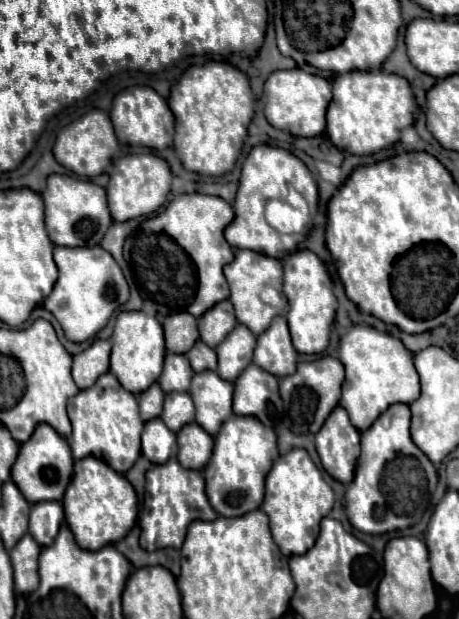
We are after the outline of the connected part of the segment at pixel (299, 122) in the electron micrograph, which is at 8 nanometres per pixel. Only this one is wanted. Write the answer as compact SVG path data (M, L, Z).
M302 69L274 71L264 83L264 95L264 115L272 127L294 137L316 137L326 129L326 111L332 101L332 89L326 79L304 73Z

